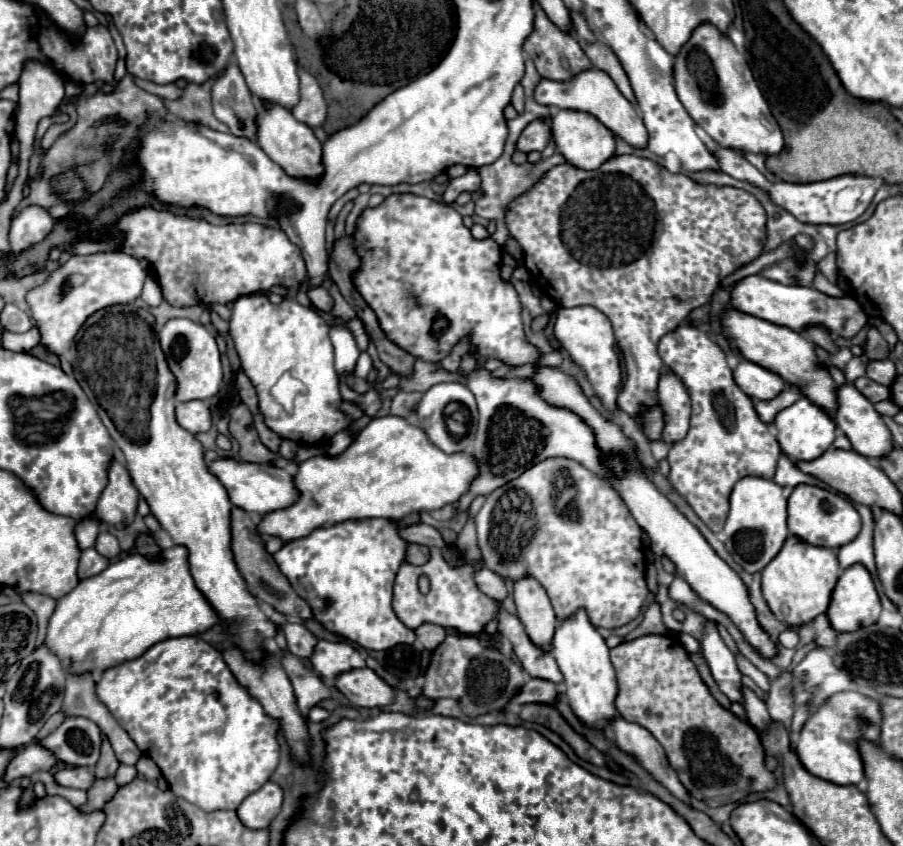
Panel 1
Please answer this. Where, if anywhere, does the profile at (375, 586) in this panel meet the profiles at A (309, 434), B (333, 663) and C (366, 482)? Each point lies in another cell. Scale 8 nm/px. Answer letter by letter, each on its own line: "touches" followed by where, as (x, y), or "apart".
A: apart
B: touches (353, 644)
C: touches (338, 523)

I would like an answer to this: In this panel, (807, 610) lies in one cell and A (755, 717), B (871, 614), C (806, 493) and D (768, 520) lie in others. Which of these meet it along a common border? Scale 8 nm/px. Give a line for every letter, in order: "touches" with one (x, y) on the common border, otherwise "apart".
A: apart
B: touches (832, 591)
C: touches (804, 541)
D: touches (775, 555)

